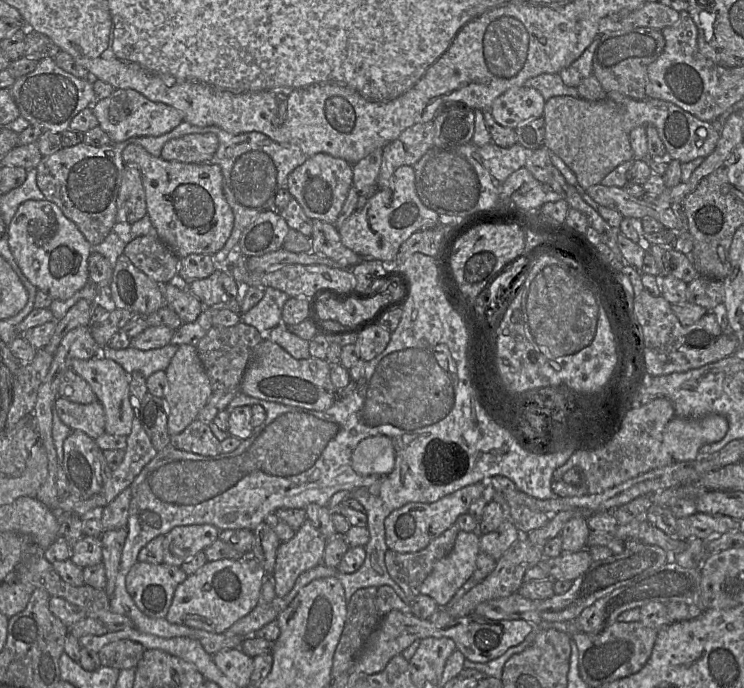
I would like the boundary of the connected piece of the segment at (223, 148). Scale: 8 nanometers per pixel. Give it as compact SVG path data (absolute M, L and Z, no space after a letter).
M183 121L180 125L178 125L175 129L173 129L171 132L165 134L165 135L162 135L162 136L159 136L159 137L151 137L151 136L148 136L148 137L135 137L135 138L130 138L127 140L127 146L129 144L135 144L135 145L138 145L138 146L141 146L143 147L145 150L147 150L151 155L155 156L155 157L160 157L161 156L161 152L162 152L162 149L163 149L163 146L170 140L172 139L175 139L175 138L180 138L180 137L183 137L185 135L188 135L188 134L196 134L196 133L200 133L200 134L204 134L204 133L212 133L212 134L215 134L218 139L219 139L219 147L218 147L218 150L216 151L215 155L213 156L212 160L209 162L209 163L213 163L213 164L217 164L221 167L221 170L222 170L222 173L223 173L223 189L224 189L224 195L226 197L226 200L228 202L228 204L230 205L232 211L233 211L233 214L234 214L234 225L233 225L233 229L232 229L232 232L231 232L231 235L230 237L228 238L228 240L226 241L225 245L223 246L223 248L221 250L219 250L217 253L215 253L212 258L213 258L213 261L214 261L214 264L215 264L215 269L216 269L216 264L220 264L222 262L225 261L225 259L227 258L228 254L230 253L230 251L234 250L234 249L237 249L237 246L238 246L238 243L239 243L239 240L240 240L240 237L241 237L241 234L243 232L243 230L252 222L256 219L256 217L258 216L258 214L263 211L263 210L267 210L267 209L275 209L274 207L274 197L275 197L275 194L278 190L280 189L283 189L283 188L286 188L288 189L287 187L287 178L289 176L289 174L295 169L297 168L298 166L300 166L301 164L303 164L305 162L305 160L308 158L298 147L296 146L292 146L292 145L288 145L288 144L281 144L281 143L277 143L275 141L273 141L272 139L270 139L268 136L260 133L260 132L247 132L247 133L242 133L242 134L237 134L237 135L233 135L233 134L230 134L222 129L220 129L219 127L215 127L215 126L209 126L209 127L197 127L197 126L193 126L191 125L190 123L186 122L186 121Z

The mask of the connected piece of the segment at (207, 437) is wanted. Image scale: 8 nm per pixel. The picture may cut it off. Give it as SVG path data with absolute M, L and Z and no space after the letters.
M194 420L181 433L170 436L170 445L176 449L203 456L214 456L220 452L220 441L210 429L210 425Z

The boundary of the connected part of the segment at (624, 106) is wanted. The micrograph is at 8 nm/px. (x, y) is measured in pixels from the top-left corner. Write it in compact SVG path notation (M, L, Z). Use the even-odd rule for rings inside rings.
M610 92L608 99L598 101L571 96L552 97L545 103L543 117L545 121L543 144L565 162L576 175L578 185L584 190L601 184L604 177L617 166L634 159L629 135L638 126L653 125L666 148L667 157L678 160L680 163L706 158L713 152L720 138L720 132L711 122L702 121L671 102L650 97L635 100L622 97L619 92Z

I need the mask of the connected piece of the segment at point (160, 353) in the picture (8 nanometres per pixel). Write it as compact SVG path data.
M173 344L146 351L131 346L117 350L107 345L101 348L101 356L119 364L128 375L139 372L146 379L157 371L165 372L177 349Z

